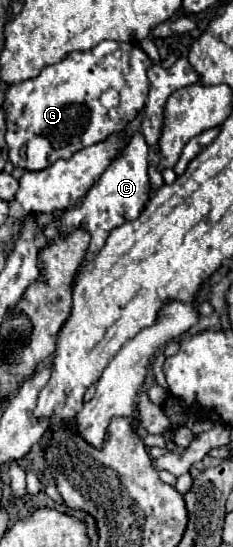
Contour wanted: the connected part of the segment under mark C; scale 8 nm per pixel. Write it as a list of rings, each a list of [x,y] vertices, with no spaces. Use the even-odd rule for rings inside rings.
[[[135,132],[133,138],[129,140],[129,144],[125,146],[123,154],[111,162],[111,166],[103,172],[101,180],[89,190],[89,194],[85,196],[85,202],[81,204],[81,208],[73,208],[73,210],[65,210],[61,222],[53,222],[51,226],[45,228],[45,236],[49,240],[57,238],[63,232],[69,232],[77,226],[83,226],[91,232],[91,244],[89,244],[89,254],[83,262],[89,264],[93,260],[93,256],[103,248],[109,232],[125,222],[135,220],[141,210],[145,208],[145,202],[149,200],[149,178],[147,178],[147,154],[149,154],[149,146],[143,138],[141,132]]]

